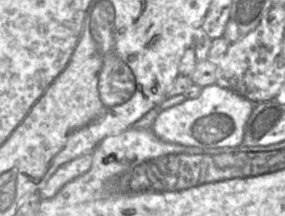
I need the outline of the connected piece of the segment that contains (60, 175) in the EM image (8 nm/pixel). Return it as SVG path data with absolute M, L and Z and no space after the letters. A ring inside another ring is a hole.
M85 154L59 167L38 191L41 200L54 197L68 182L85 174L90 169L91 164L92 154Z

